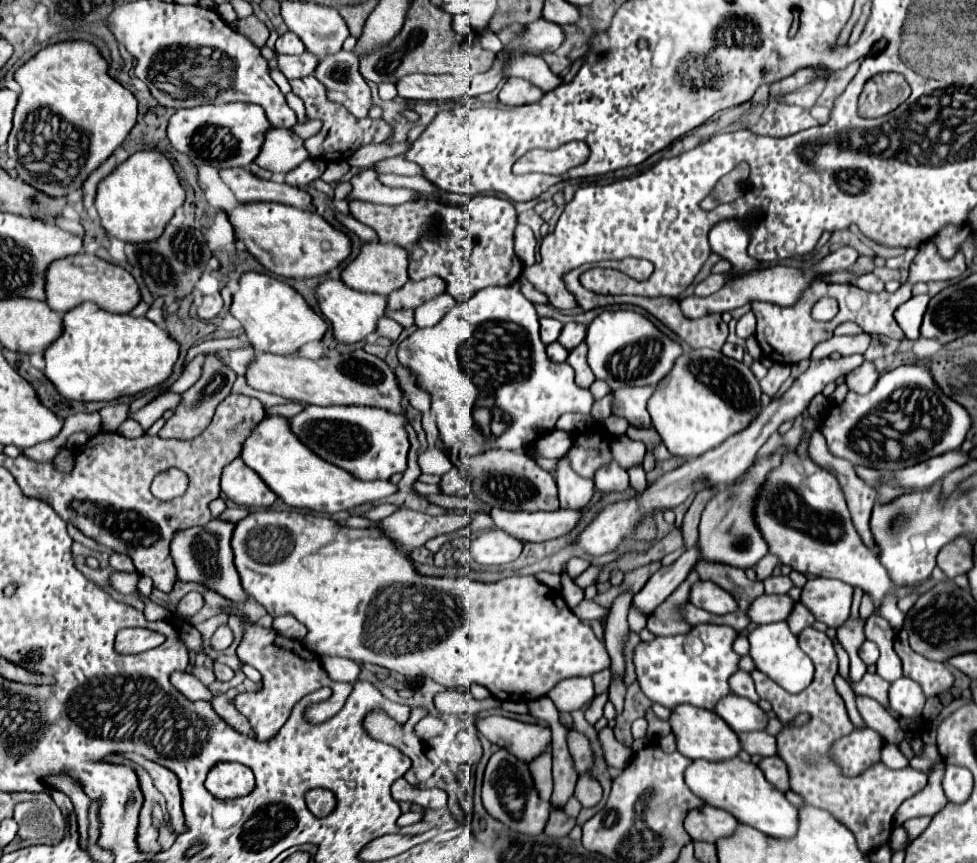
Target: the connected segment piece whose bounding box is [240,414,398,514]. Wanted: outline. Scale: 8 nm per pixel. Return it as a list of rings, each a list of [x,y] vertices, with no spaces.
[[[278,414],[264,416],[264,420],[260,420],[256,428],[252,428],[252,432],[242,444],[240,456],[244,464],[248,468],[254,468],[254,472],[264,480],[264,484],[268,484],[268,488],[290,508],[306,508],[314,512],[334,514],[366,502],[388,498],[398,492],[398,486],[394,486],[390,480],[362,482],[350,472],[344,472],[342,468],[320,460],[320,456],[316,456],[308,446],[298,440],[298,436],[288,424],[288,418]]]

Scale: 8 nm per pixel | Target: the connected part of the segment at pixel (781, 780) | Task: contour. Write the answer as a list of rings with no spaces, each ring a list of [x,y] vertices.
[[[778,756],[762,758],[758,766],[764,772],[764,776],[768,778],[768,782],[774,784],[780,792],[790,790],[790,786],[788,786],[788,768],[786,768],[786,764]]]

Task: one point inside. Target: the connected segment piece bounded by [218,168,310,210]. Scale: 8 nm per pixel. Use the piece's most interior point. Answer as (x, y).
(247, 188)

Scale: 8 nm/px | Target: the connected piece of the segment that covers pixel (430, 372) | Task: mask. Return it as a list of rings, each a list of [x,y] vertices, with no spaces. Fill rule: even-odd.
[[[518,282],[510,286],[490,286],[476,292],[470,300],[456,304],[444,320],[432,328],[416,330],[400,342],[398,360],[410,368],[420,386],[432,396],[432,410],[438,416],[438,446],[448,456],[470,460],[488,448],[526,450],[536,440],[554,430],[556,420],[566,412],[590,414],[594,398],[590,390],[576,386],[570,364],[554,364],[546,356],[546,346],[540,340],[540,326],[534,304],[518,290]],[[490,408],[488,420],[476,420],[476,410]]]

